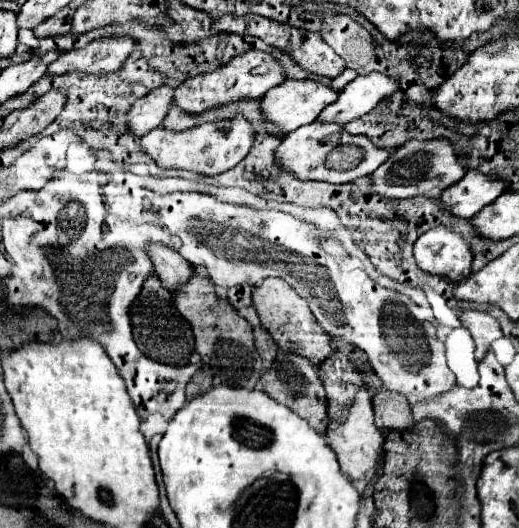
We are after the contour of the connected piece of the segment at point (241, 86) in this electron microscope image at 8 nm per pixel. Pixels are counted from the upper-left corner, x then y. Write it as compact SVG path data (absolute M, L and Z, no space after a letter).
M248 51L232 59L228 67L220 67L220 71L202 73L182 81L174 91L174 105L178 105L188 115L200 115L204 111L210 111L214 107L234 103L240 99L260 99L268 89L280 85L282 81L284 81L282 65L272 55L262 51Z

